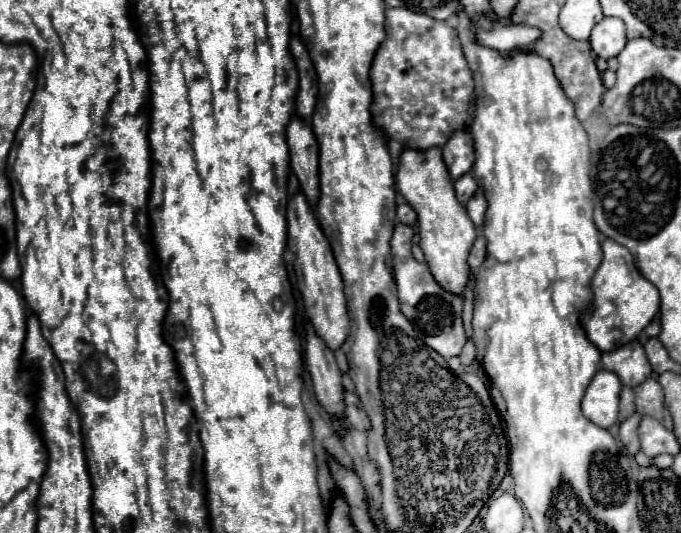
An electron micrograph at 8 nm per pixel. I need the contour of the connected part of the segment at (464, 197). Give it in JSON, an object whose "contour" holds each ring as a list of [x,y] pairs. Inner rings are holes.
{"contour":[[[468,172],[468,174],[464,174],[462,178],[458,178],[458,180],[454,182],[454,188],[456,188],[456,198],[458,198],[458,202],[460,202],[460,204],[468,204],[470,196],[472,196],[474,190],[478,188],[478,184],[476,184],[474,176]]]}

